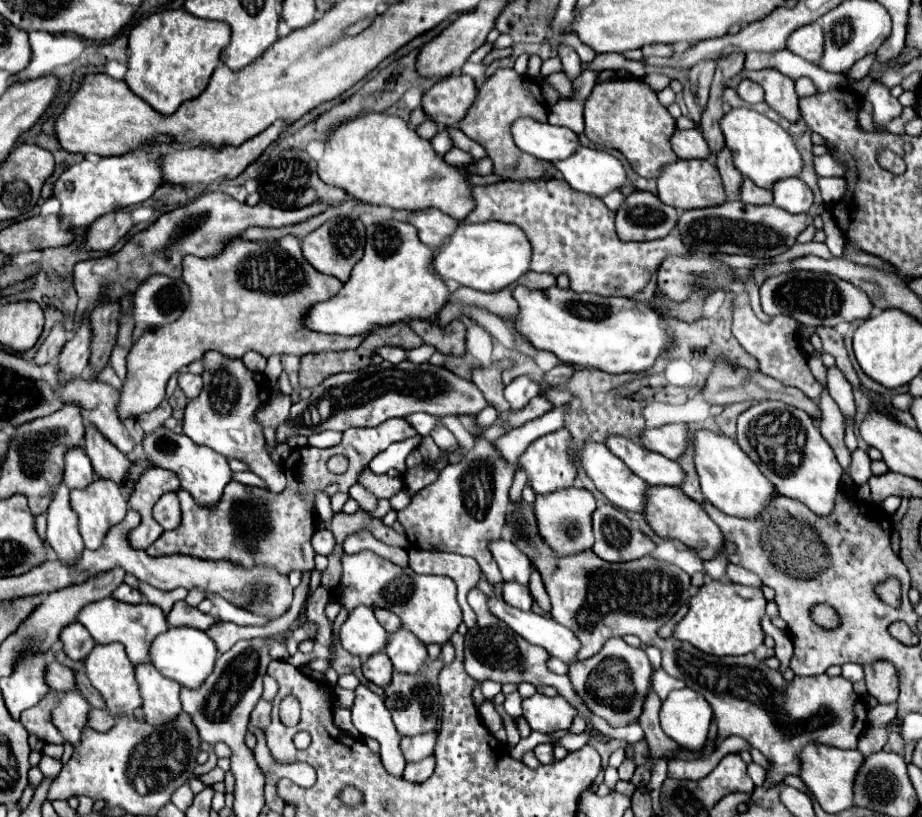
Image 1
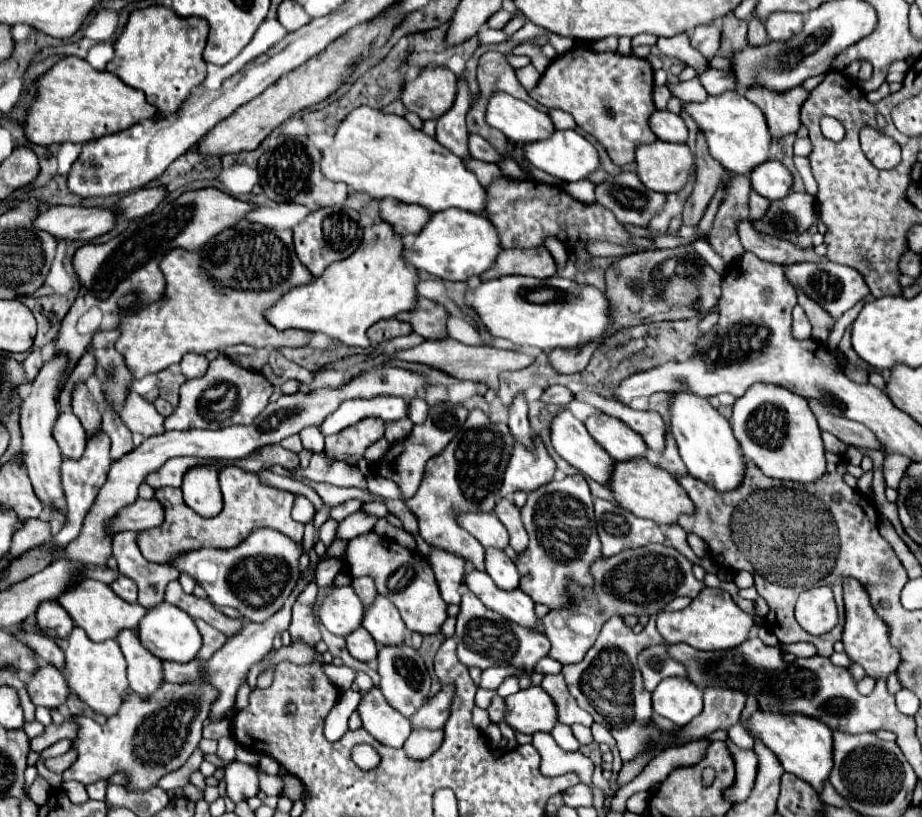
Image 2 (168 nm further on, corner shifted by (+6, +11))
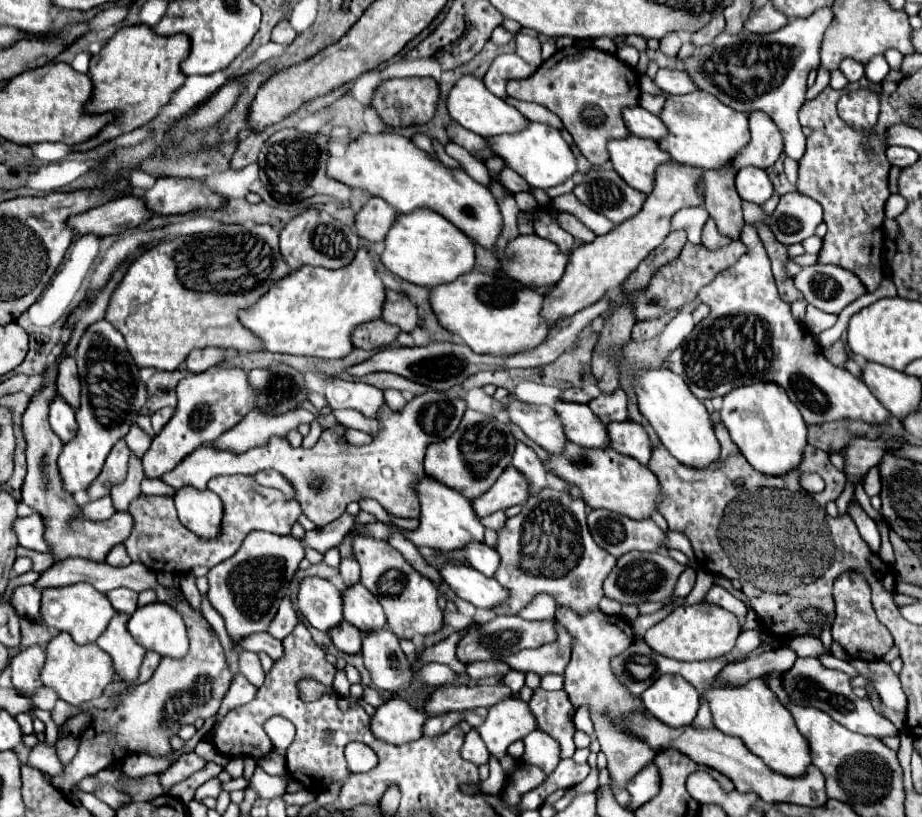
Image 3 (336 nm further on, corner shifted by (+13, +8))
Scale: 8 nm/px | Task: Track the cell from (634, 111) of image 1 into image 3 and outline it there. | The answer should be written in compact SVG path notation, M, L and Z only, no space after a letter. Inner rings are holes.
M569 46L557 50L529 78L511 80L507 84L507 94L517 100L541 104L557 114L563 126L571 132L581 154L593 166L603 166L609 162L607 142L629 136L621 116L623 108L639 104L639 82L637 76L629 74L637 74L635 68L621 62L615 54L587 46Z

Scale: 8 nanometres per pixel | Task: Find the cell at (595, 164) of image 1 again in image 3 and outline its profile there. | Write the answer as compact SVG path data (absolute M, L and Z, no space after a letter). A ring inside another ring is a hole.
M531 122L523 132L493 136L489 138L489 146L505 160L507 166L511 166L523 180L527 180L527 184L543 190L563 184L567 178L571 178L577 172L577 158L571 146L563 140L557 128L545 124Z

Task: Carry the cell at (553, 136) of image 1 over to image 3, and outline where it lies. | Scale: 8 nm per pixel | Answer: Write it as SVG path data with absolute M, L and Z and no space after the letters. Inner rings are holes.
M463 76L451 90L449 98L447 98L447 108L449 114L453 116L453 120L461 126L465 126L467 130L483 136L483 138L491 138L491 136L499 136L499 134L513 134L513 132L521 132L523 128L527 128L529 120L513 106L509 106L505 100L497 98L495 94L491 94L485 84L473 76Z

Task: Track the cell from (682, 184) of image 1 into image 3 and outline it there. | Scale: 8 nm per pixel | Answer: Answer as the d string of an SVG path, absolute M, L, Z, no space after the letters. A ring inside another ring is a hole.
M627 136L607 144L615 172L635 190L649 194L655 184L657 166L671 160L669 152L661 150L655 140Z

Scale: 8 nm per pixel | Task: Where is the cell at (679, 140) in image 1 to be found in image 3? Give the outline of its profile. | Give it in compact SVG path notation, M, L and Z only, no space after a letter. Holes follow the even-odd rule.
M641 106L625 108L623 110L623 120L625 120L629 132L639 136L639 138L661 140L667 134L667 126L663 124L663 120L655 114L651 114L651 112L647 112Z

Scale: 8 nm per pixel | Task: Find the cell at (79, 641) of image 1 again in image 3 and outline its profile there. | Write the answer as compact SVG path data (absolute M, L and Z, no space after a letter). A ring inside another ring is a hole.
M21 586L13 592L11 596L11 604L17 610L19 616L29 618L33 622L41 622L39 616L39 604L41 604L41 590L37 590L35 586Z

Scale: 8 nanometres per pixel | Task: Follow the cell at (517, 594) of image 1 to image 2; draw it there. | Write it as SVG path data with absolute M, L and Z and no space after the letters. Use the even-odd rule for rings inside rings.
M486 549L486 573L502 589L518 587L518 571L514 561L500 549Z

